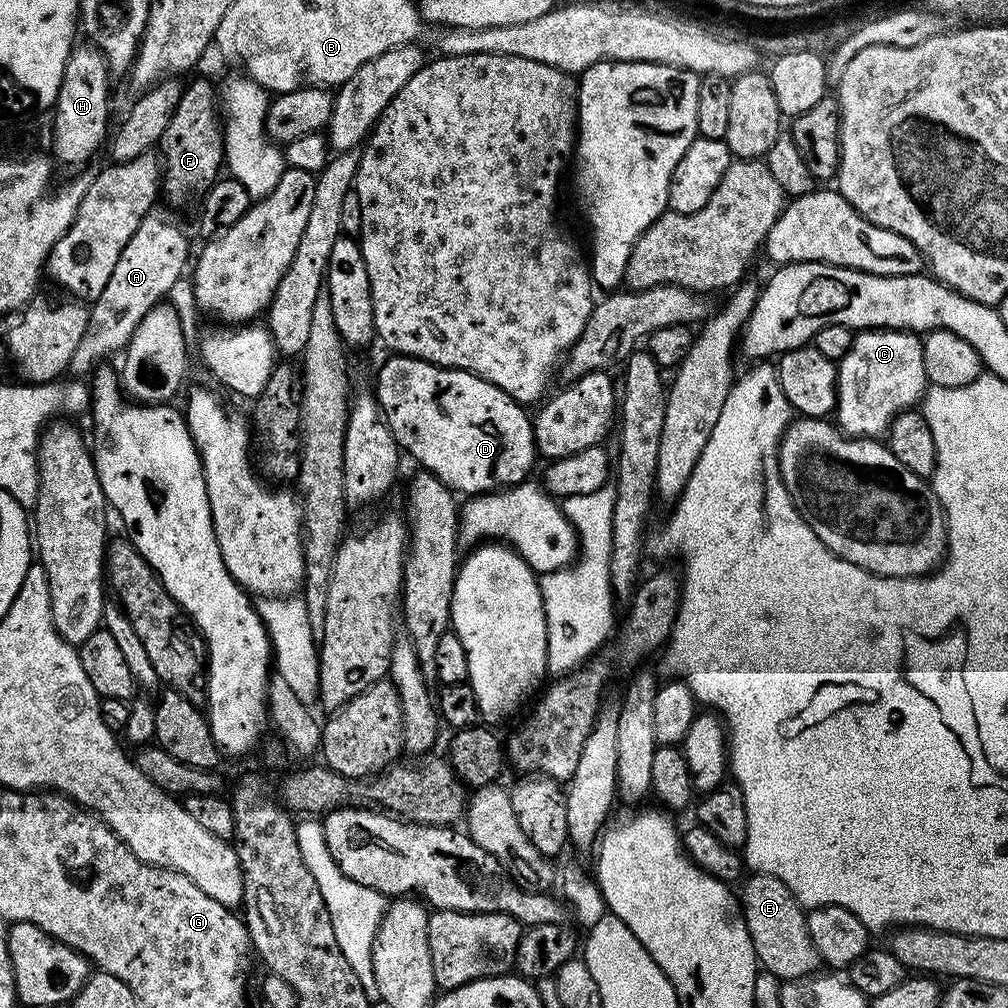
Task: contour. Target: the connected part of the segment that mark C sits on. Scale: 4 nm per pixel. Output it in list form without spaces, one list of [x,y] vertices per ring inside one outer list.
[[[870,328],[857,331],[853,335],[850,350],[838,361],[836,373],[834,420],[845,436],[883,437],[897,414],[915,409],[923,401],[925,391],[929,387],[926,366],[922,366],[923,345],[924,341],[917,333],[898,328]]]

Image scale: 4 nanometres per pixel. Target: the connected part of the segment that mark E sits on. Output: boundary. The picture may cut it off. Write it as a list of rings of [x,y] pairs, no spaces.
[[[756,872],[750,876],[743,881],[742,911],[750,942],[754,942],[759,967],[763,971],[765,968],[770,975],[777,976],[777,981],[780,982],[813,975],[819,969],[816,967],[821,967],[822,961],[811,942],[805,909],[778,878],[765,872]]]

